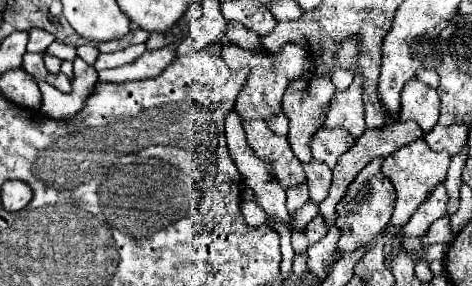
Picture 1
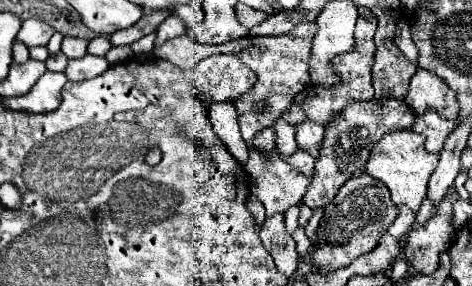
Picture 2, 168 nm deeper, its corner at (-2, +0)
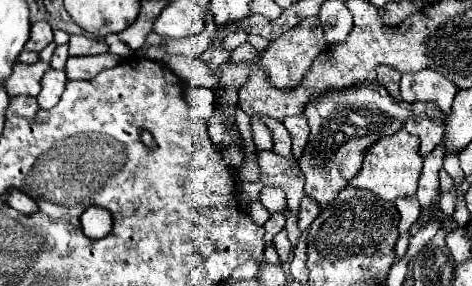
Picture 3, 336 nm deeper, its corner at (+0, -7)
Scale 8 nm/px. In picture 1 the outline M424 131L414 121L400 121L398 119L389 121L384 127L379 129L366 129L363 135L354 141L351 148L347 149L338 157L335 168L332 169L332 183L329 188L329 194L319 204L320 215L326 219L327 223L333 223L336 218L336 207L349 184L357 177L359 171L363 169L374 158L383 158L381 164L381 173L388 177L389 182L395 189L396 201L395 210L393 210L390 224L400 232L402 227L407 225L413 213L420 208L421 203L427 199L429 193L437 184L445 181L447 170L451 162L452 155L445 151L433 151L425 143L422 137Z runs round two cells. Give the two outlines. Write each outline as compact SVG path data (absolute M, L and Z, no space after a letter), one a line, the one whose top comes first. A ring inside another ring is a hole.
M398 119L389 121L388 124L379 129L366 129L363 135L354 141L351 148L338 157L335 168L332 169L332 183L329 188L329 194L325 201L319 204L320 215L326 219L327 223L333 223L333 220L336 218L337 204L345 195L349 184L357 177L363 167L369 164L369 162L374 161L374 158L387 157L387 155L391 155L391 153L404 147L404 145L409 145L409 143L425 137L424 134L419 125L414 124L414 121L400 121Z
M421 138L383 158L381 173L384 173L389 182L393 184L396 195L395 210L393 210L390 224L396 227L398 232L407 225L413 213L420 208L421 203L427 199L432 189L445 181L451 157L452 155L445 151L431 150Z

